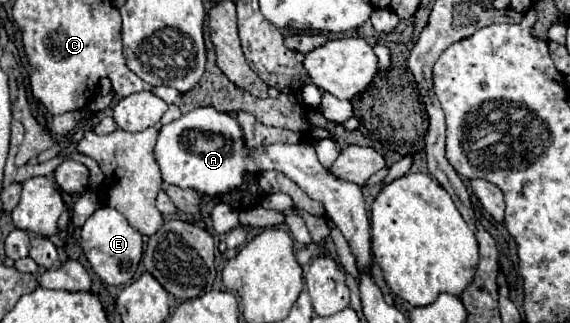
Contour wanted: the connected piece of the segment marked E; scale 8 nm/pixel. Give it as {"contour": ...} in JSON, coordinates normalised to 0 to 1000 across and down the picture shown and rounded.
{"contour":[[[193,638],[172,644],[144,700],[144,774],[161,824],[161,836],[175,854],[179,873],[193,885],[214,885],[232,873],[239,830],[249,805],[249,724],[225,693],[225,681]]]}

